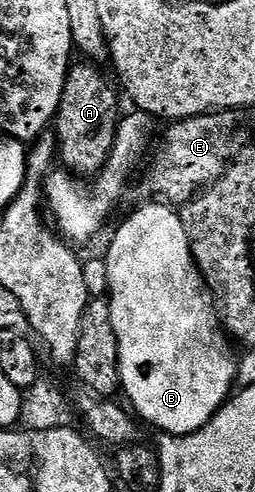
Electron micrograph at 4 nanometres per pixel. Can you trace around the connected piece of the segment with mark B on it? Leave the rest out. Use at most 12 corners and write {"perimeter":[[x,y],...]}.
{"perimeter":[[179,213],[117,228],[106,298],[131,409],[193,434],[238,362]]}

